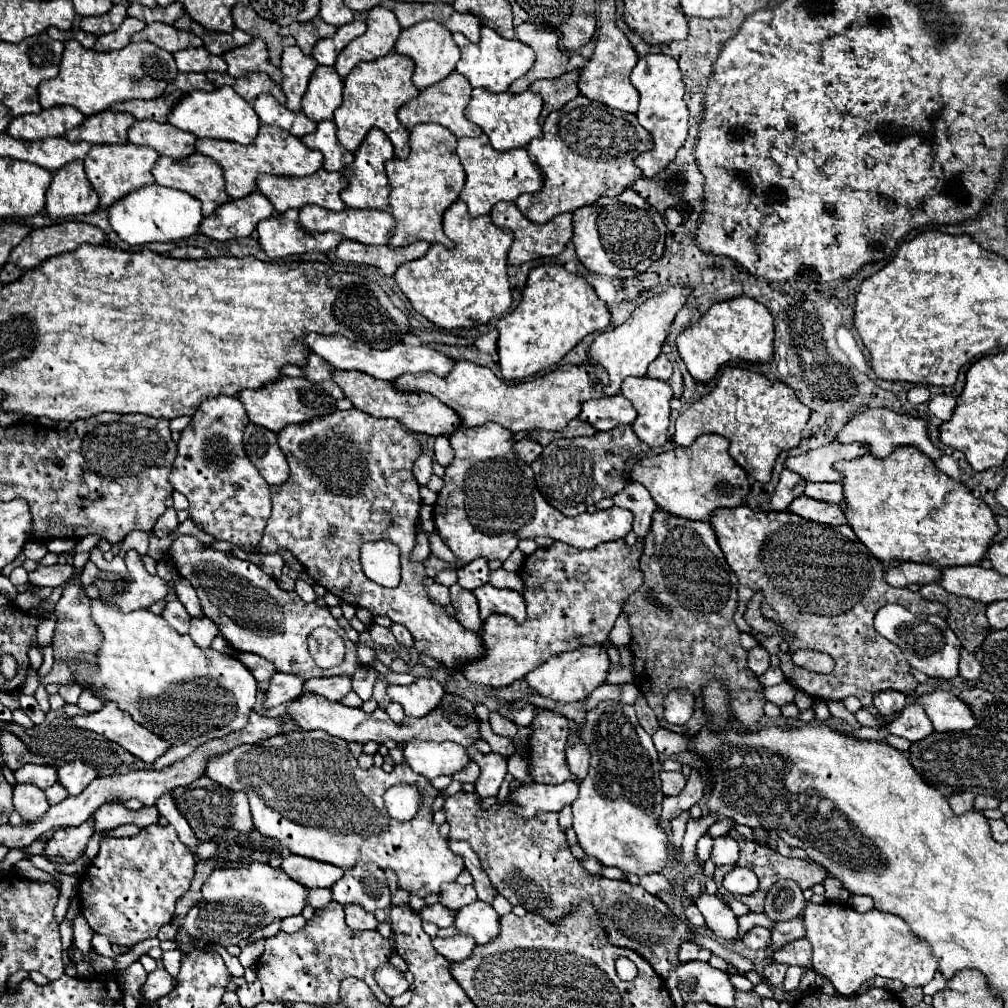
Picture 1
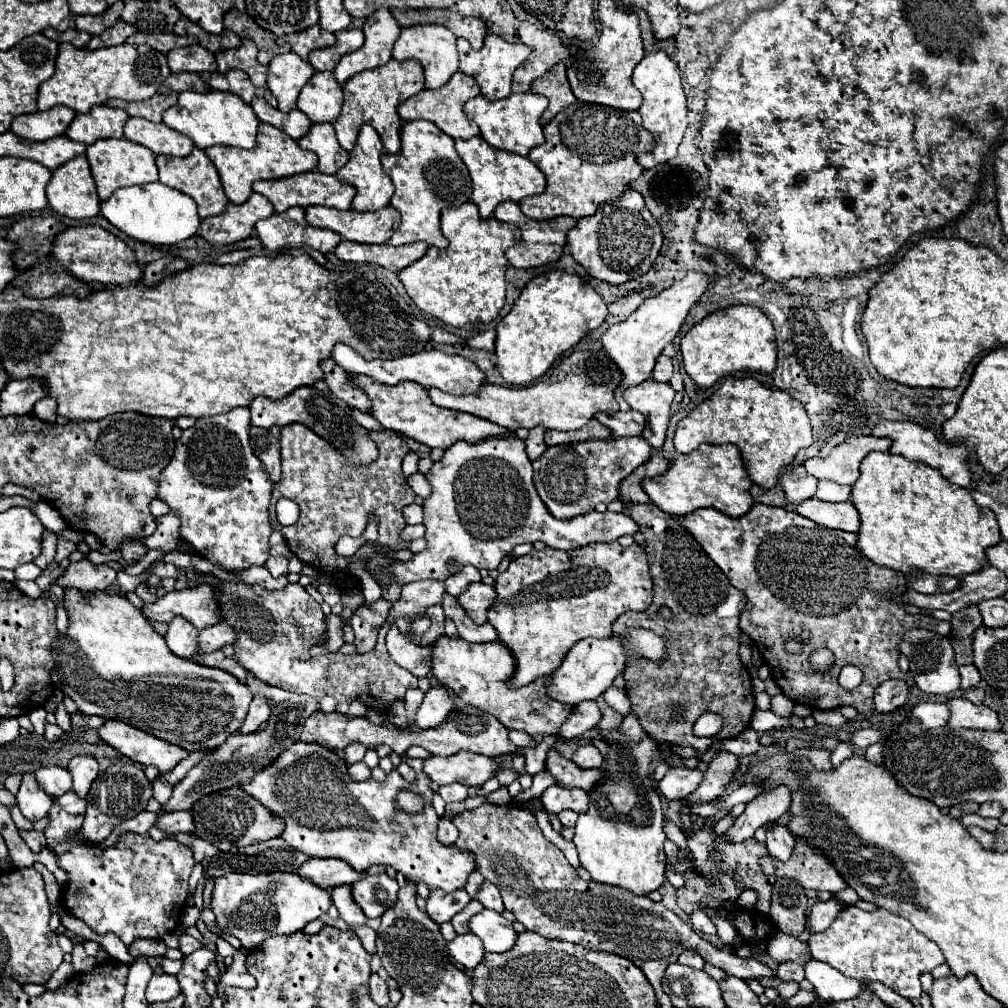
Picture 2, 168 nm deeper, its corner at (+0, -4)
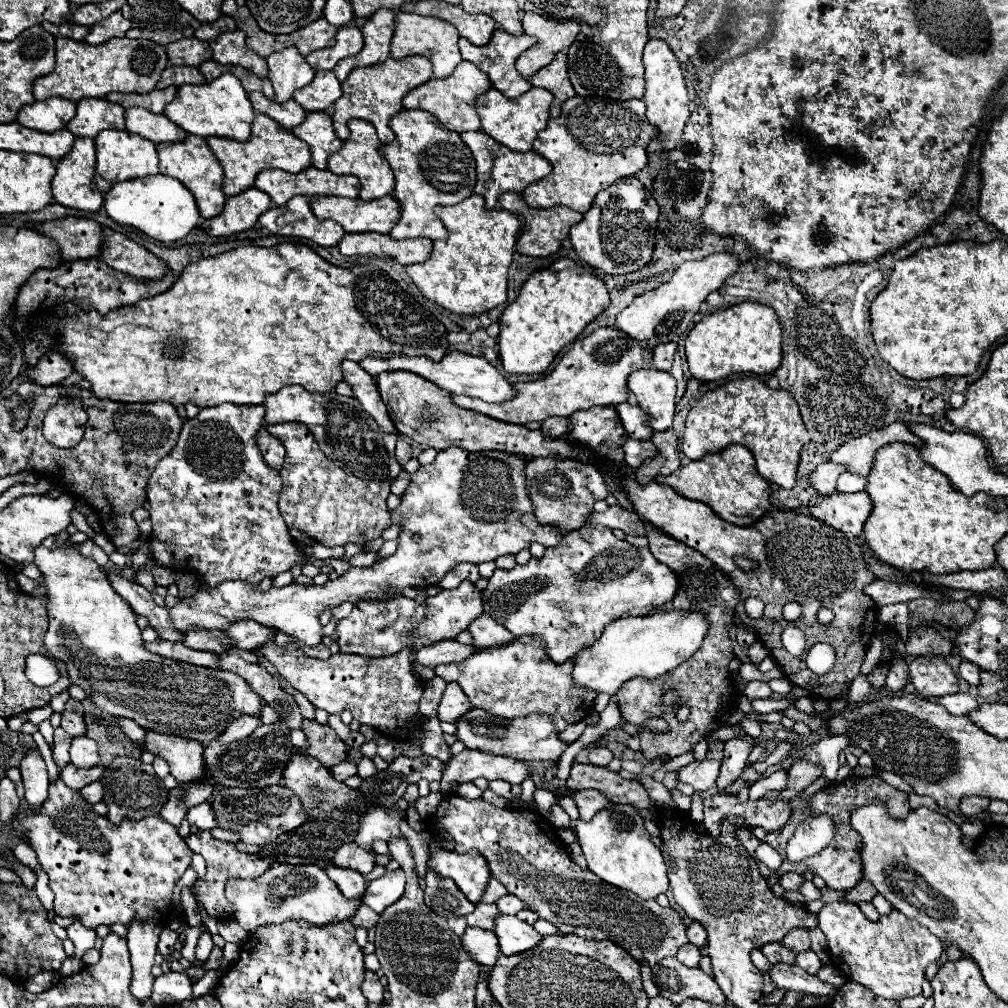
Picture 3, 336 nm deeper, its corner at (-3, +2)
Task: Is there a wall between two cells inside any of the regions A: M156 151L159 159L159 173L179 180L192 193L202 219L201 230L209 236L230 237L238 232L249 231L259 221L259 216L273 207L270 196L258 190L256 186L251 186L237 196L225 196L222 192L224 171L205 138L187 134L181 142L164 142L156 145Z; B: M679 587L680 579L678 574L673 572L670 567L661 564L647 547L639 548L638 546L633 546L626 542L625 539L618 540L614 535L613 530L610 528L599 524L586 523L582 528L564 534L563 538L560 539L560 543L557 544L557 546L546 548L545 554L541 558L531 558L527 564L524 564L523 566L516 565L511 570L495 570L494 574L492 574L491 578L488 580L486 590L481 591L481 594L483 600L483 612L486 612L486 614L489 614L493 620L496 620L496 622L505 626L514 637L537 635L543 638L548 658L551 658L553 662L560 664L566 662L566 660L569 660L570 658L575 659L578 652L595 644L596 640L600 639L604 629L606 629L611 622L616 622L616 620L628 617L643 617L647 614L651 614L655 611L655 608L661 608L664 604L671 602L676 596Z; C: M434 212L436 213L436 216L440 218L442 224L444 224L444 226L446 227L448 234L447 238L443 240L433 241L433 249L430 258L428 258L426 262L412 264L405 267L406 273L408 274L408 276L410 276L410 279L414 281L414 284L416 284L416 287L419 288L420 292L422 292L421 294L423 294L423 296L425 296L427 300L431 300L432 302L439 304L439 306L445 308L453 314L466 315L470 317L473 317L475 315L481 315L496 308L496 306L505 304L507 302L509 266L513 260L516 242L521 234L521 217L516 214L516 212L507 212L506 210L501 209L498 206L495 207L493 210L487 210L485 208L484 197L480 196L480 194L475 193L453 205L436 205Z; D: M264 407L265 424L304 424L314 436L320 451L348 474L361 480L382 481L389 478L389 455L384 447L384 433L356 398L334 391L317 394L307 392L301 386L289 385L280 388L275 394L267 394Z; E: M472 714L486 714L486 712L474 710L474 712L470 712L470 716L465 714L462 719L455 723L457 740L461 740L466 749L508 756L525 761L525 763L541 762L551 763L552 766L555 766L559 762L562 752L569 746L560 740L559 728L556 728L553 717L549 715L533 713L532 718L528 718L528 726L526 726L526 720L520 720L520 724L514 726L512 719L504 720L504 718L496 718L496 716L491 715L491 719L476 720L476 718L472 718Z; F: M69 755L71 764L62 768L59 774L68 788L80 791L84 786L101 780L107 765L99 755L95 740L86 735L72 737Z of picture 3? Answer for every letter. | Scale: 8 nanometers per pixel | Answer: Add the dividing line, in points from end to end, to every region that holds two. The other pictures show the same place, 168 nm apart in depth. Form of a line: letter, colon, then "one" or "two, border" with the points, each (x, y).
A: two, border (226, 196), (221, 211), (202, 220)
B: one
C: one
D: one
E: one
F: two, border (103, 761), (92, 767), (84, 768), (76, 767), (71, 763)

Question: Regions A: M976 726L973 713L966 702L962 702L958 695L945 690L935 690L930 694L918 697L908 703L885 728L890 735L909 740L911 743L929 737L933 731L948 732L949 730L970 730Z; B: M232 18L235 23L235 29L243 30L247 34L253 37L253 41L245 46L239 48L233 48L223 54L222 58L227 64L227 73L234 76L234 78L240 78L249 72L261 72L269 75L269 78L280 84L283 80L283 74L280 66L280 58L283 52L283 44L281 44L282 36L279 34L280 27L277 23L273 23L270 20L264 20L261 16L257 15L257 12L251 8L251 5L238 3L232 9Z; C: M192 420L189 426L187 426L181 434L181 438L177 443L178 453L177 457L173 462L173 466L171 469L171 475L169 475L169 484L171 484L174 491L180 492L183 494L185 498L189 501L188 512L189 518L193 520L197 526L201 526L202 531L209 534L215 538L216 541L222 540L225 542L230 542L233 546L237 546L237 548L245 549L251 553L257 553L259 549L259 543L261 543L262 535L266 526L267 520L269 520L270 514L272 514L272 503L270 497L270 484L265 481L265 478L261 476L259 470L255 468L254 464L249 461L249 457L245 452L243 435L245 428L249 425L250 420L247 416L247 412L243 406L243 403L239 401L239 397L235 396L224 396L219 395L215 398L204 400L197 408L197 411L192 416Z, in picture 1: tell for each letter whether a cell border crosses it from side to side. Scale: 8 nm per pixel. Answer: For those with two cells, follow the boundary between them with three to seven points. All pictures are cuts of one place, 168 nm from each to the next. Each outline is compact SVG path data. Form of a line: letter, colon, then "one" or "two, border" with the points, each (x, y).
A: two, border (916, 698), (922, 705), (934, 730)
B: two, border (253, 37), (258, 36), (264, 41), (268, 59), (278, 67)
C: one

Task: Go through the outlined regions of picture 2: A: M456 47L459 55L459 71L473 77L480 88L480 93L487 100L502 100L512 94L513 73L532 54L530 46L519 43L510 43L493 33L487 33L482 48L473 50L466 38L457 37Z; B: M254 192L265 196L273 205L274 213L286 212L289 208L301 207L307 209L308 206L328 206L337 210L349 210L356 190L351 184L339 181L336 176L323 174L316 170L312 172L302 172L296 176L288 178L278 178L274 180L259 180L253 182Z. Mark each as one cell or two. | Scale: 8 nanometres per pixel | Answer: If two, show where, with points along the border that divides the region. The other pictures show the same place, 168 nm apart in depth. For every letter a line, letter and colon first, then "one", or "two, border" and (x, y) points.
A: one
B: one

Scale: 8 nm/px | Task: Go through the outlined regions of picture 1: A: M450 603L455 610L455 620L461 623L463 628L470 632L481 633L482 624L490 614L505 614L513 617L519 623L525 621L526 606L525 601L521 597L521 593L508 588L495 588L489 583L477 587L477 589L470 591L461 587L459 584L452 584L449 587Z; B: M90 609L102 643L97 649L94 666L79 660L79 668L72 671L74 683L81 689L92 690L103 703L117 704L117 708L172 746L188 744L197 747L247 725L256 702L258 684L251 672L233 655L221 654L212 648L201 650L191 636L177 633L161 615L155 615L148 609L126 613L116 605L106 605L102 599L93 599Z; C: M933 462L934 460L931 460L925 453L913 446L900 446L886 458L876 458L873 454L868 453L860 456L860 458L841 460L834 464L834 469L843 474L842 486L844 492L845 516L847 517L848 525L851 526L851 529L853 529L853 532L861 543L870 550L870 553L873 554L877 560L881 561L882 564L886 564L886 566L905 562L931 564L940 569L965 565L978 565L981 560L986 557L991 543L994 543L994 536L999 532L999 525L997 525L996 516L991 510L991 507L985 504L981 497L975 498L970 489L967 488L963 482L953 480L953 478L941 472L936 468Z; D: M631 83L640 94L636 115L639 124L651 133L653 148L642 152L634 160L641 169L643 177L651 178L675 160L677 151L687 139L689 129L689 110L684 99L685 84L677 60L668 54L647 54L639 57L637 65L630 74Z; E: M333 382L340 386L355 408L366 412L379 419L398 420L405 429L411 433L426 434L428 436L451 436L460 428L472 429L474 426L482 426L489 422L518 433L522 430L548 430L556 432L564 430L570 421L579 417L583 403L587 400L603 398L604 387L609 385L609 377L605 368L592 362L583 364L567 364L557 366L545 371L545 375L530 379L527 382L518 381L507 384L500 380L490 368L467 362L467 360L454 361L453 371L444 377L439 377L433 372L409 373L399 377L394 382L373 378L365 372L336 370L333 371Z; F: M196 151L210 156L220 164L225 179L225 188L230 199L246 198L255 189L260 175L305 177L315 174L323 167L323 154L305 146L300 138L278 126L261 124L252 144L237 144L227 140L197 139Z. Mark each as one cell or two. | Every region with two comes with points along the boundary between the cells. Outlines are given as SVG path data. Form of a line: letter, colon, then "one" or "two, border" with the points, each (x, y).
A: two, border (473, 591), (472, 594), (477, 602), (479, 616), (483, 621)
B: one
C: one
D: one
E: two, border (394, 382), (393, 385), (404, 392), (423, 391), (435, 396), (460, 418), (460, 426)
F: one

